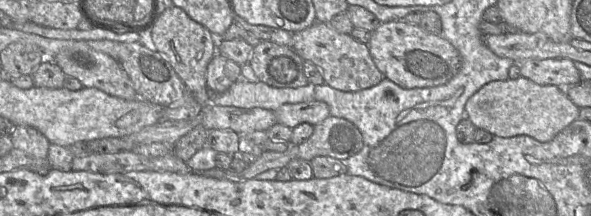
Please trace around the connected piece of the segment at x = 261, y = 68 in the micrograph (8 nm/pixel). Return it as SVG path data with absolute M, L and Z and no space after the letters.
M261 41L253 47L248 64L259 82L276 88L297 88L309 84L303 62L291 47Z

